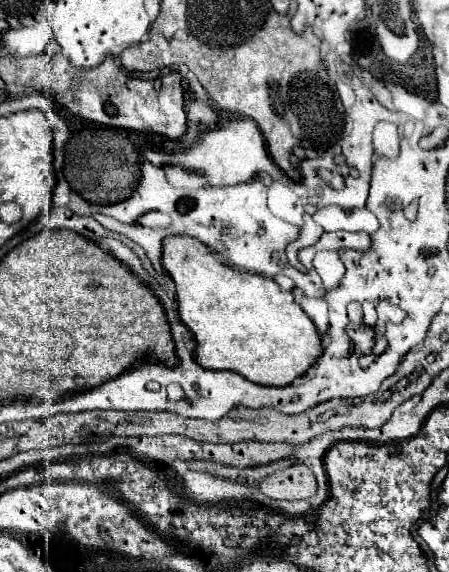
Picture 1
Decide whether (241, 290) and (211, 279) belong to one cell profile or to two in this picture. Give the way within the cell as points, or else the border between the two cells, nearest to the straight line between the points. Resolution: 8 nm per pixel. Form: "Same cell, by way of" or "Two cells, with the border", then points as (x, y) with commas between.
Same cell, by way of (227, 288)

